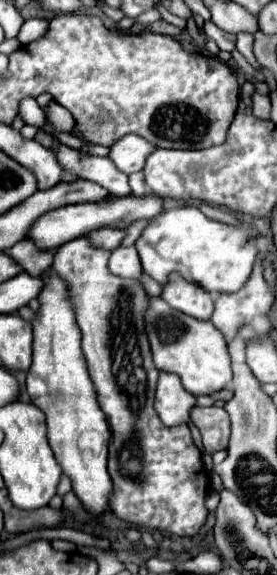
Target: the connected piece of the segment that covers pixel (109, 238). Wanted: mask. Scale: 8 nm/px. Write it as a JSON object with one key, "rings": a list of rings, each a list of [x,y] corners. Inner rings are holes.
{"rings":[[[95,229],[95,231],[87,233],[85,237],[91,241],[93,247],[111,251],[111,249],[119,247],[121,239],[125,237],[125,231],[121,231],[121,229]]]}

